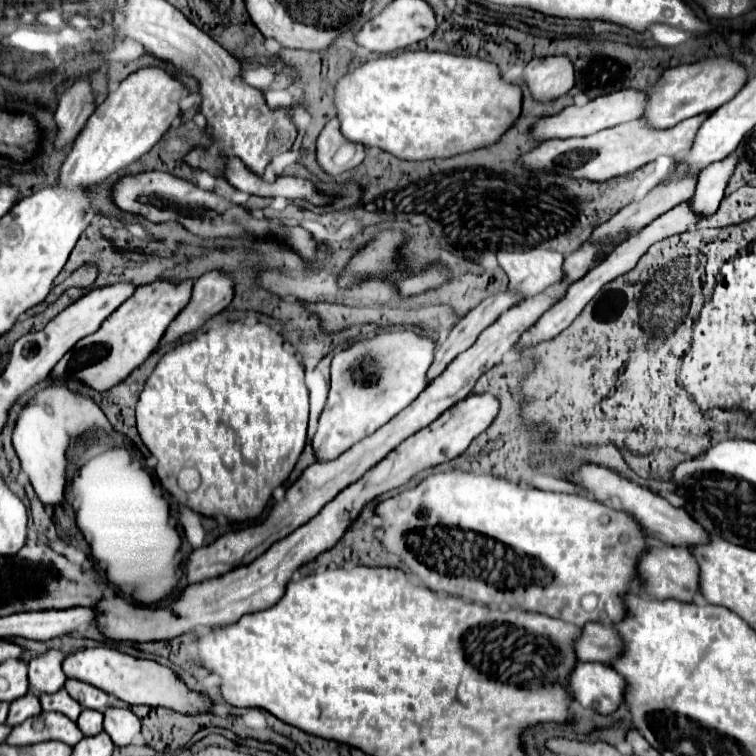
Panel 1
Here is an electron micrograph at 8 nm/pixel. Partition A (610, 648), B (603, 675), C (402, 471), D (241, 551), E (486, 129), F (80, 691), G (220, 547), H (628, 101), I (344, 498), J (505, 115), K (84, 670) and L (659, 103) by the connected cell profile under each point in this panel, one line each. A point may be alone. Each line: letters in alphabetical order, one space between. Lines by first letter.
A
B
C I
D G
E J
F
H
K
L

